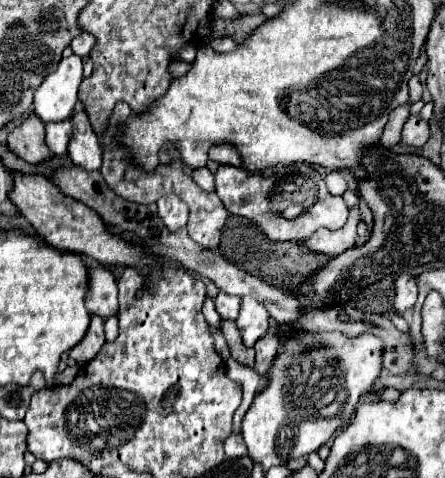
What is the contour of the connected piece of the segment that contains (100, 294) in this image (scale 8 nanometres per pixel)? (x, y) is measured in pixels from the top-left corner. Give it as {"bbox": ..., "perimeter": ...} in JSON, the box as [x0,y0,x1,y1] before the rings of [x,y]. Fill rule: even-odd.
{"bbox":[86,268,118,318],"perimeter":[[[88,268],[88,298],[86,308],[102,318],[114,316],[118,312],[118,286],[110,270]]]}

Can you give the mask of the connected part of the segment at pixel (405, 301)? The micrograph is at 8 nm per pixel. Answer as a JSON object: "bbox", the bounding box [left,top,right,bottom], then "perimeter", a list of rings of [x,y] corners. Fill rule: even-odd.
{"bbox":[394,274,418,314],"perimeter":[[[400,274],[396,278],[396,300],[394,300],[394,310],[398,314],[404,314],[406,310],[412,310],[414,302],[416,302],[416,296],[418,296],[418,290],[416,290],[416,278],[414,276],[408,276],[408,274]]]}

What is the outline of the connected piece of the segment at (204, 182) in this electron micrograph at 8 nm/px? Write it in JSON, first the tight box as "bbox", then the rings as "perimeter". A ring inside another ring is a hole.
{"bbox":[194,168,214,192],"perimeter":[[[208,168],[194,170],[194,182],[204,188],[206,192],[214,192],[214,174]]]}

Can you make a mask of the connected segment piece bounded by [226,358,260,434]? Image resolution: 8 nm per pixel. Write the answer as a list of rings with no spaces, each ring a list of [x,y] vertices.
[[[234,358],[226,360],[226,372],[228,372],[228,376],[232,376],[232,380],[242,384],[242,404],[234,412],[234,432],[238,434],[244,412],[248,412],[248,408],[250,408],[250,404],[252,404],[258,388],[260,388],[260,376],[256,374],[256,370],[252,366],[240,364]]]

